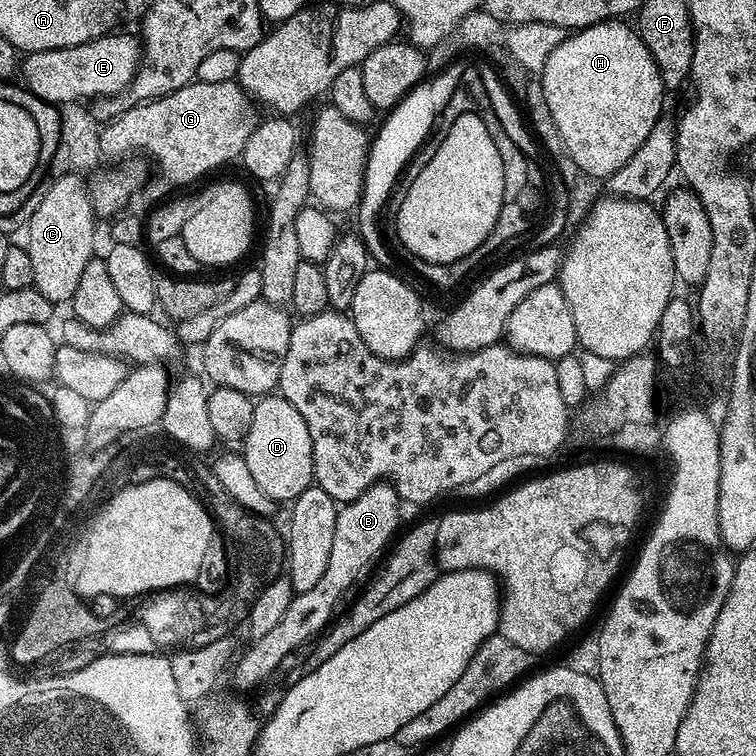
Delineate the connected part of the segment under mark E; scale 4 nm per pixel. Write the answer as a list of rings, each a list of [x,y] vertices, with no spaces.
[[[111,32],[78,46],[27,53],[22,60],[25,86],[40,99],[57,106],[119,95],[133,80],[142,55],[139,37],[122,33]]]

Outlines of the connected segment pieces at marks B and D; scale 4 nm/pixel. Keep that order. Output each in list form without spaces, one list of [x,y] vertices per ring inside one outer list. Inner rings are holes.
[[[388,482],[371,484],[358,498],[354,498],[337,511],[326,574],[322,574],[322,578],[318,578],[318,582],[310,590],[296,592],[286,614],[279,619],[275,627],[267,631],[262,638],[252,640],[249,648],[244,653],[239,653],[234,664],[238,687],[258,687],[295,648],[300,648],[307,640],[314,639],[331,622],[332,615],[336,612],[336,603],[355,586],[356,579],[376,559],[379,561],[385,555],[386,549],[397,535],[396,527],[400,524],[400,496],[391,487],[395,488]]]
[[[265,394],[253,403],[250,430],[242,441],[246,467],[260,490],[277,502],[291,502],[313,487],[312,443],[306,421],[279,394]]]

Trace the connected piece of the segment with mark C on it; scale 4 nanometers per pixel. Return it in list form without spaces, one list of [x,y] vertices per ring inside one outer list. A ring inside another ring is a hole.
[[[75,172],[66,173],[64,176],[57,176],[45,187],[45,197],[42,198],[38,210],[30,218],[26,227],[28,241],[26,247],[30,254],[30,266],[34,266],[33,285],[46,298],[52,300],[53,305],[60,306],[60,303],[71,301],[74,290],[78,290],[78,282],[82,279],[82,270],[86,270],[86,262],[94,258],[92,252],[96,248],[96,223],[98,217],[96,209],[92,207],[92,193],[83,175]]]

